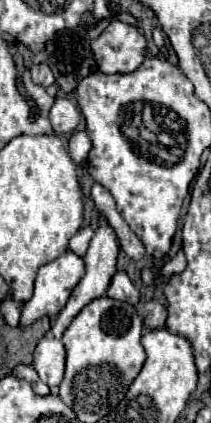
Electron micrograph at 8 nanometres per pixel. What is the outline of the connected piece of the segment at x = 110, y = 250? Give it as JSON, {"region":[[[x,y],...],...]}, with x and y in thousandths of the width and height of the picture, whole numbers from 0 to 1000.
{"region":[[[493,506],[474,511],[464,534],[455,534],[445,548],[455,548],[455,553],[445,553],[445,563],[436,563],[436,572],[427,572],[427,586],[417,586],[408,605],[398,605],[408,648],[389,652],[389,662],[370,667],[370,676],[341,686],[341,700],[332,700],[322,719],[303,723],[303,733],[294,733],[294,738],[275,742],[275,752],[256,757],[256,771],[246,771],[256,799],[294,799],[303,780],[322,775],[322,766],[341,761],[341,752],[351,752],[408,719],[427,719],[436,709],[455,709],[455,704],[474,704],[474,700],[502,695],[502,686],[512,686],[512,676],[521,676],[521,667],[531,667],[531,657],[540,657],[540,648],[550,648],[550,619],[559,619],[569,582],[559,582],[559,563],[550,563],[550,553],[540,553],[540,539],[521,534],[521,525],[512,525],[512,515],[502,515]]]}

